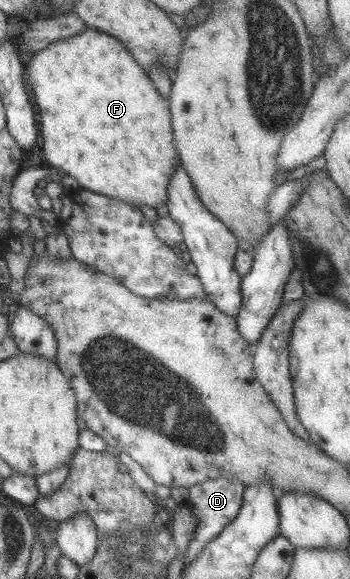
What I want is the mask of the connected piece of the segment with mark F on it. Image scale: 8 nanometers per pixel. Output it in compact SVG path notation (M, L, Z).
M85 28L81 32L59 39L44 49L33 55L25 57L27 66L27 85L31 87L31 95L35 99L35 107L39 113L39 133L43 141L41 145L43 157L55 174L67 174L73 177L81 188L85 188L93 193L105 195L137 207L149 206L155 208L159 203L166 204L167 186L171 179L171 174L179 162L176 145L173 141L169 102L157 93L153 83L147 77L146 71L133 60L129 51L112 35L95 30L95 28Z

